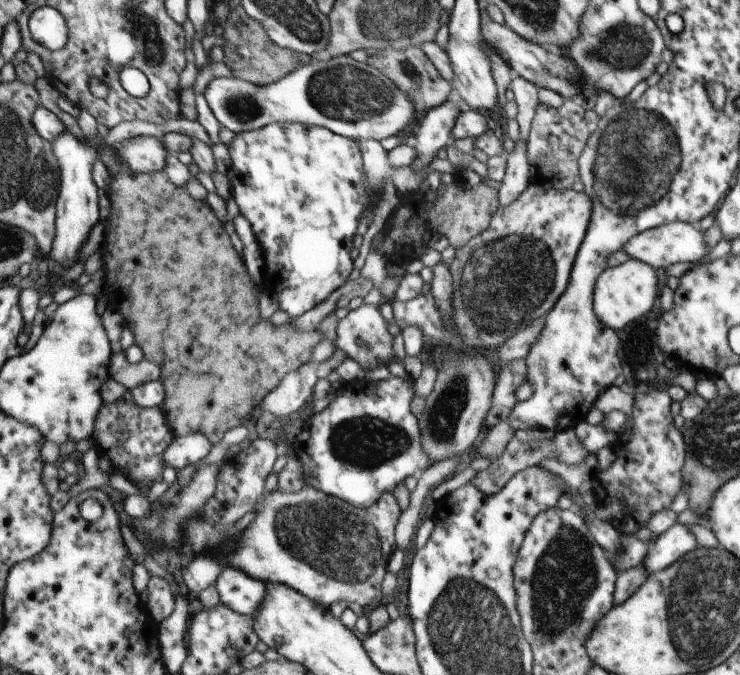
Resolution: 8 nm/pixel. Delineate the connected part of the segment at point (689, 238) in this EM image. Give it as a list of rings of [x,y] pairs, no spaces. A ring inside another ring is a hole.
[[[673,221],[672,223],[647,229],[631,237],[623,245],[623,252],[628,254],[629,258],[646,262],[656,269],[665,269],[669,264],[677,264],[677,262],[697,262],[709,251],[710,249],[707,248],[705,241],[705,234],[695,225],[683,221]]]

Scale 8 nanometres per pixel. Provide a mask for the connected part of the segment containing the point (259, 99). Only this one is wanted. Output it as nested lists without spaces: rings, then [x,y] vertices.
[[[349,55],[332,56],[326,61],[311,61],[271,85],[255,85],[235,76],[217,77],[208,84],[205,98],[222,126],[237,134],[259,130],[281,121],[325,127],[335,134],[354,138],[356,141],[379,141],[407,130],[408,126],[415,126],[415,120],[419,118],[419,112],[406,92],[395,86],[393,81],[383,76],[375,67],[355,61]]]

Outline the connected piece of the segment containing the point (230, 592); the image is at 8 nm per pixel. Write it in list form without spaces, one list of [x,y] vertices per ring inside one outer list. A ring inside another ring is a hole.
[[[226,566],[218,578],[217,586],[223,604],[238,613],[253,617],[266,599],[266,586],[249,578],[246,572]]]

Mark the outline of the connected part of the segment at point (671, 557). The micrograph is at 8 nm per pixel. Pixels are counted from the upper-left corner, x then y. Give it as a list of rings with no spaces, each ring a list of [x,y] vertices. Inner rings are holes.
[[[683,518],[656,537],[653,548],[650,546],[648,549],[642,565],[648,574],[662,571],[673,565],[678,558],[693,552],[697,546],[688,522]]]

